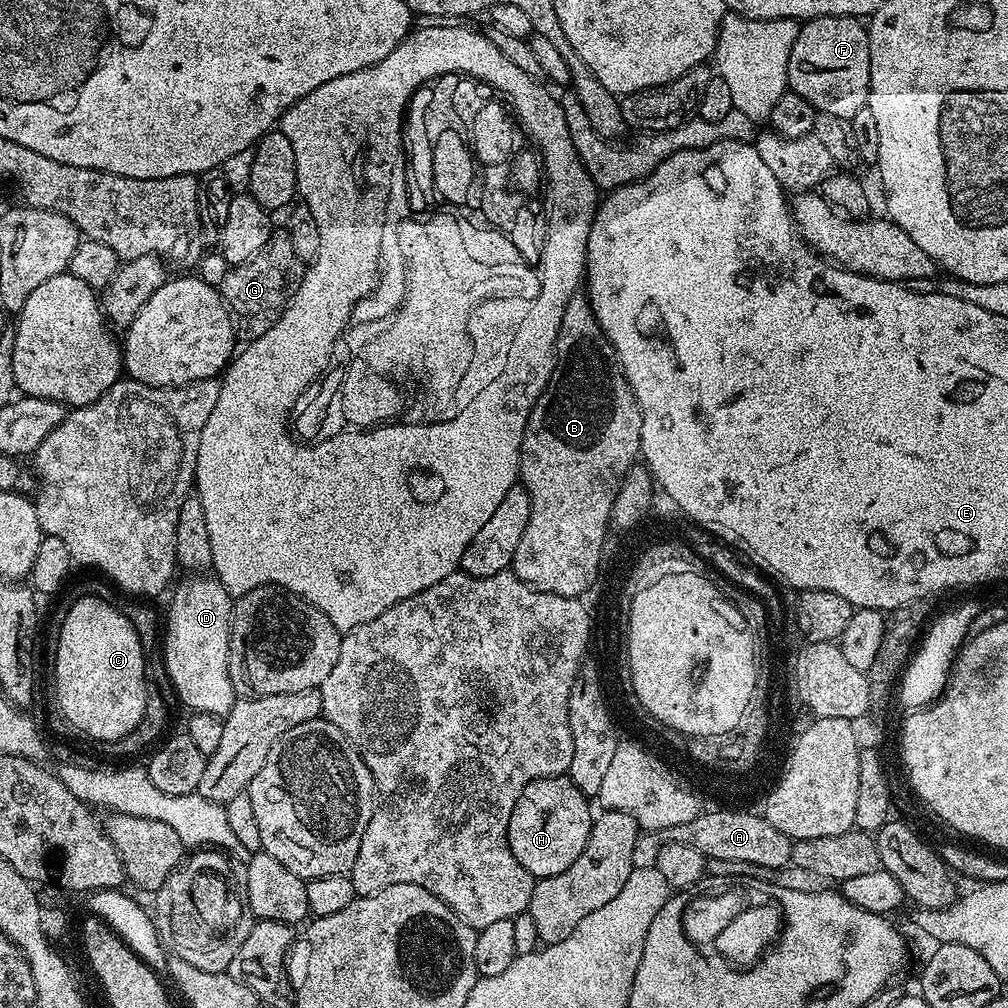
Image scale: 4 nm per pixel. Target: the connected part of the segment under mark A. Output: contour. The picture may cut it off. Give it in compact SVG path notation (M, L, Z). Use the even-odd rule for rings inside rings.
M720 808L717 812L701 811L690 822L682 826L670 826L659 830L645 831L634 842L633 868L654 868L658 850L666 842L689 844L697 848L708 860L726 859L727 861L752 862L757 866L782 868L792 864L792 846L794 841L782 830L770 826L763 815L752 812L735 812L732 808Z

